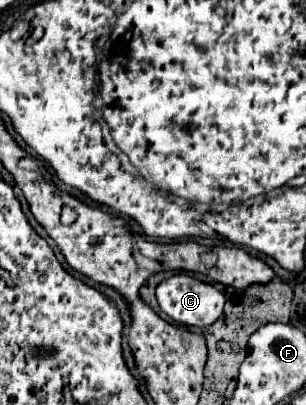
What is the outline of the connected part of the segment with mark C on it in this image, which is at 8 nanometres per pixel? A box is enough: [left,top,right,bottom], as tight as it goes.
[156,273,226,327]

